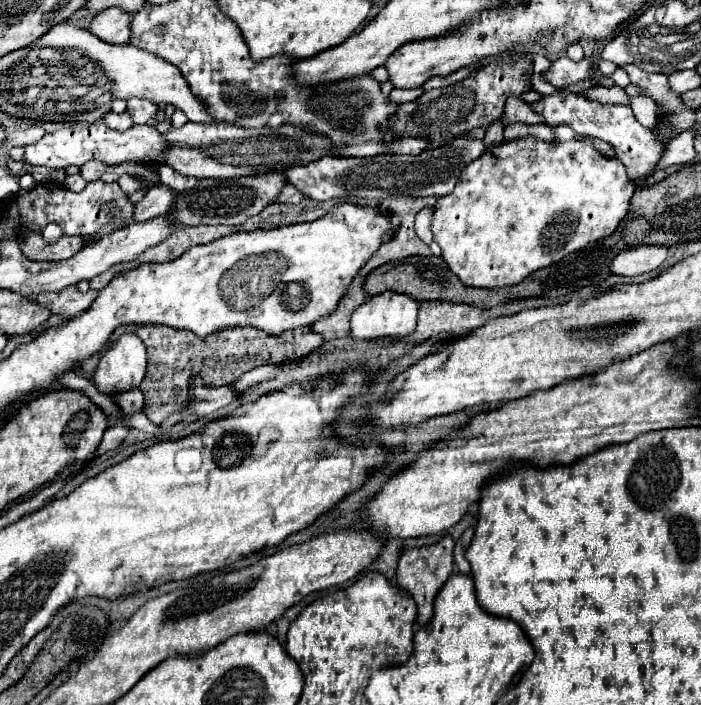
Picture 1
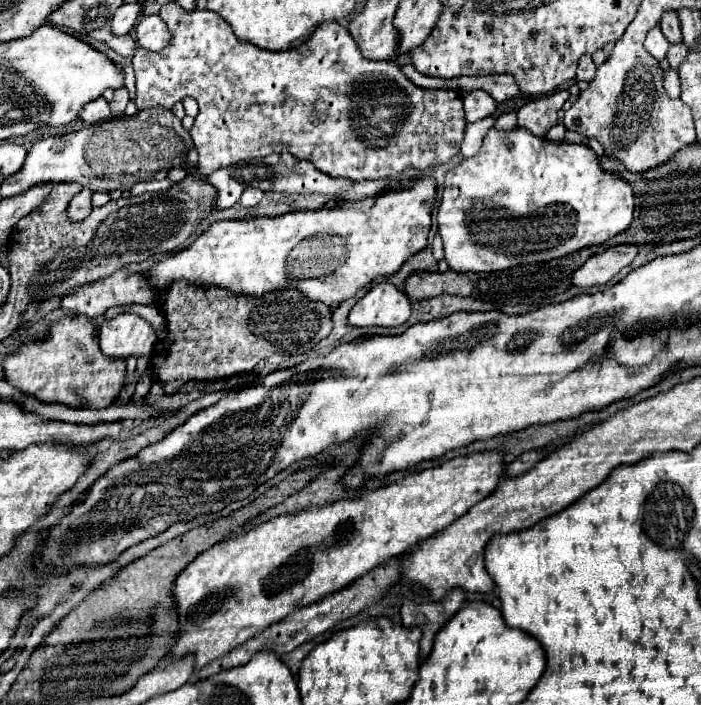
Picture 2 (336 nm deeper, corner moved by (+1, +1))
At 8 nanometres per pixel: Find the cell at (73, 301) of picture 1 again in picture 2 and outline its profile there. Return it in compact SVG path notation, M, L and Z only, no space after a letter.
M173 283L167 291L163 291L161 295L161 311L167 317L167 337L163 341L159 341L153 349L153 357L151 357L151 369L153 373L157 373L157 379L161 381L163 389L167 395L173 395L181 389L181 385L185 385L187 381L215 381L215 379L223 379L223 377L231 377L231 375L239 375L239 373L249 373L259 361L267 361L273 355L297 355L297 353L307 353L311 351L321 339L325 339L331 329L331 307L327 307L325 303L315 303L307 297L301 295L301 291L297 289L279 289L279 291L269 291L267 295L263 295L263 299L255 299L253 295L231 295L231 291L223 291L219 287L191 287L191 283Z

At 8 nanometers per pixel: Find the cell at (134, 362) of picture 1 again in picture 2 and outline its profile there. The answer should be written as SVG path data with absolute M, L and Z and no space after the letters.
M119 313L113 319L105 319L99 327L99 345L109 357L151 355L155 343L155 329L137 313Z

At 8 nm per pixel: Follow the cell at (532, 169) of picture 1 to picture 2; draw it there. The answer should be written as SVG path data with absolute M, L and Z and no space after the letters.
M493 127L487 131L479 153L463 159L447 173L437 223L445 245L445 261L453 271L501 271L523 263L551 261L583 247L605 243L629 227L633 205L631 185L615 173L601 171L595 151L587 145L557 145L531 135L527 129L497 131Z

